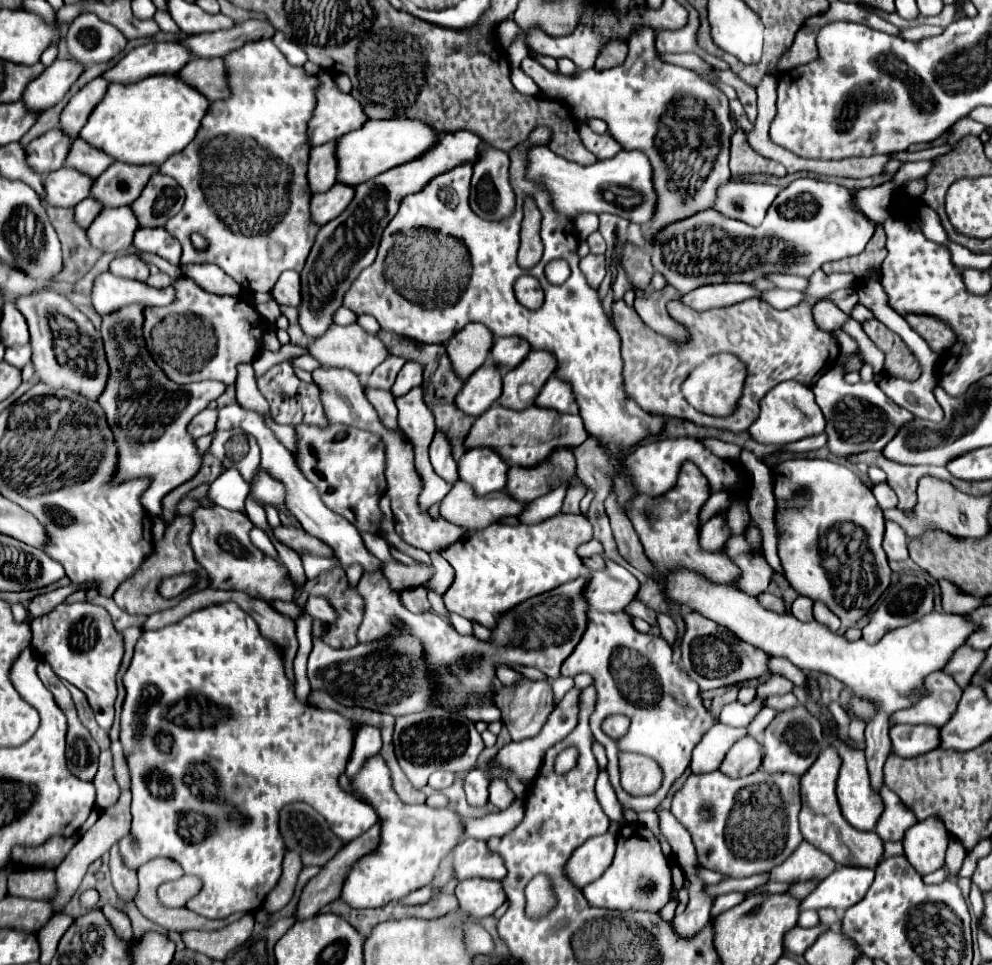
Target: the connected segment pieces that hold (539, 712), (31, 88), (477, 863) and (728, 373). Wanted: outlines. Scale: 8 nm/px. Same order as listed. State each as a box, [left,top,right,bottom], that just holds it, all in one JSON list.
[[492,678,554,740],[22,60,84,110],[454,838,508,880],[682,354,746,416]]

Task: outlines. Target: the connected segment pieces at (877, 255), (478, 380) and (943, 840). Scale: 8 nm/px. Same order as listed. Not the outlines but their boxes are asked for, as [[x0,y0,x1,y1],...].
[[822,226,886,282],[456,362,502,416],[904,818,948,874]]

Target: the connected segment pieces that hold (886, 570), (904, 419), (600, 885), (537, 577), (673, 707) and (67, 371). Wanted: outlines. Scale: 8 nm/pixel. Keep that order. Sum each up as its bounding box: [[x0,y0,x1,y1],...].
[[774,458,892,626],[812,366,914,458],[582,824,672,912],[440,514,592,630],[562,612,716,812],[16,288,110,400]]

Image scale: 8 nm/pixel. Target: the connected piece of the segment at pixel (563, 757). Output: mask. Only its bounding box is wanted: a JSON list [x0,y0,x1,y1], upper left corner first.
[556,748,574,774]

